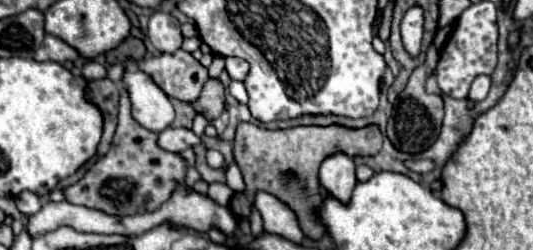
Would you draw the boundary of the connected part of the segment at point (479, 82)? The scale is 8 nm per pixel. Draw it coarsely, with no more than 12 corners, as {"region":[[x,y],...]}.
{"region":[[477,76],[469,90],[471,102],[487,98],[491,88],[489,76]]}

